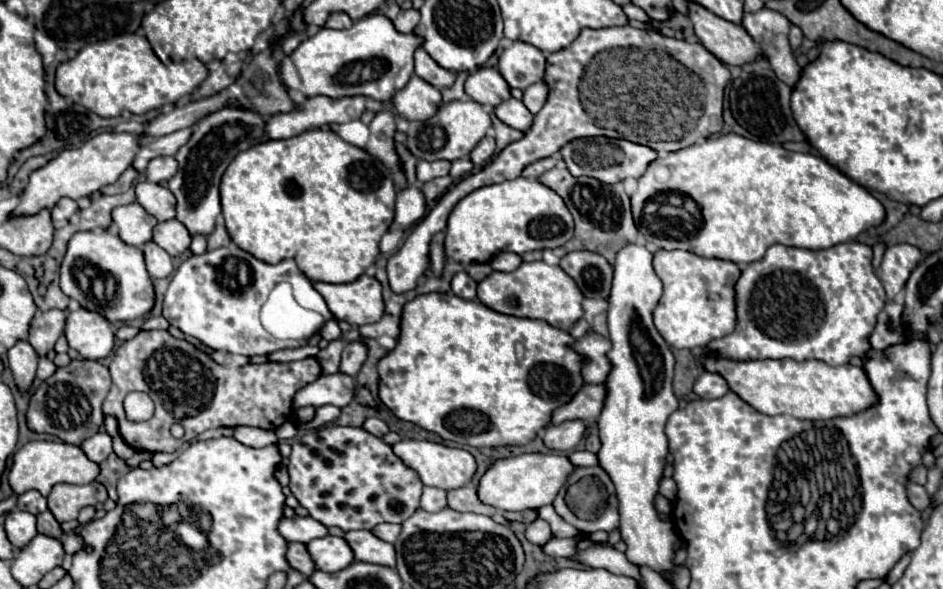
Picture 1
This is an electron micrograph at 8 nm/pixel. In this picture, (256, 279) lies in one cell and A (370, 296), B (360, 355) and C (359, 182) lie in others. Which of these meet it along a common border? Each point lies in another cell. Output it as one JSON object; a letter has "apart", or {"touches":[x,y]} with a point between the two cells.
{"A":{"touches":[323,299]},"B":"apart","C":{"touches":[273,263]}}

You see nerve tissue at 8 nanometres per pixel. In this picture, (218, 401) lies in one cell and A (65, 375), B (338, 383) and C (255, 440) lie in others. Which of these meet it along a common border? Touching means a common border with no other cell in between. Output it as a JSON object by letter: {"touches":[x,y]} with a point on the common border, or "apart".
{"A":{"touches":[108,391]},"B":{"touches":[301,389]},"C":{"touches":[253,426]}}

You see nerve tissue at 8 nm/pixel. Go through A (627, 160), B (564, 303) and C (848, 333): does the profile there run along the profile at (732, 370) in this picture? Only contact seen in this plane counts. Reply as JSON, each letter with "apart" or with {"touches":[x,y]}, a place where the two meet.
{"A":"apart","B":"apart","C":{"touches":[779,359]}}

